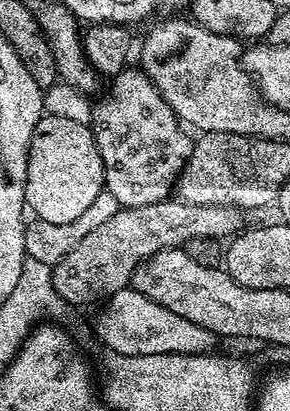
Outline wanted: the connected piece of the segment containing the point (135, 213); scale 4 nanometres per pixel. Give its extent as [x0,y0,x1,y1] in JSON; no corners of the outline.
[51,201,244,305]

